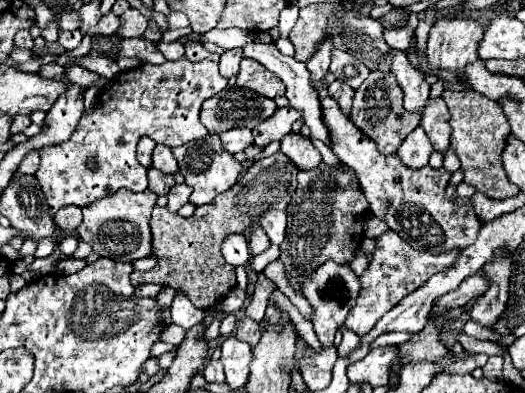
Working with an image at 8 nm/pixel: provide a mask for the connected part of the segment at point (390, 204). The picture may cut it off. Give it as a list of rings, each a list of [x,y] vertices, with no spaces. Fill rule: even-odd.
[[[324,39],[318,45],[316,53],[306,61],[306,67],[310,71],[314,89],[318,91],[322,119],[324,125],[328,127],[332,151],[360,179],[360,187],[370,203],[370,211],[382,221],[386,221],[388,227],[396,231],[400,237],[404,237],[404,241],[408,241],[414,249],[440,255],[450,251],[452,247],[464,249],[472,245],[480,231],[480,221],[472,207],[460,207],[446,199],[444,191],[450,183],[452,173],[446,171],[444,167],[432,169],[430,165],[422,167],[420,171],[412,171],[410,167],[404,167],[402,159],[396,153],[388,157],[382,155],[376,147],[376,141],[364,137],[362,131],[350,121],[350,117],[340,111],[340,105],[328,95],[328,85],[324,83],[324,75],[328,73],[330,67],[330,51],[332,51],[332,43]]]

